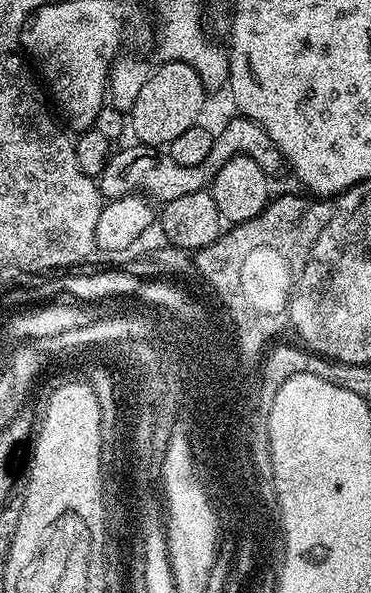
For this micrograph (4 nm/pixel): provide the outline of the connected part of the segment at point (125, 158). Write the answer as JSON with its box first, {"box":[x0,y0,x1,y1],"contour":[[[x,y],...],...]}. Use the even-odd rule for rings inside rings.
{"box":[97,115,285,203],"contour":[[[235,115],[235,118],[223,130],[215,133],[215,142],[213,147],[209,147],[209,155],[205,155],[205,159],[197,167],[184,167],[170,155],[154,157],[151,154],[154,152],[143,147],[136,148],[136,150],[134,153],[131,149],[116,148],[112,152],[111,158],[105,163],[105,171],[101,171],[97,179],[99,192],[104,198],[128,197],[130,193],[137,193],[146,195],[156,202],[164,203],[178,199],[181,195],[189,195],[190,192],[206,190],[217,173],[221,171],[221,167],[234,156],[251,157],[270,179],[275,179],[275,176],[285,169],[283,152],[277,147],[277,143],[273,143],[273,139],[256,121],[251,121],[242,115]]]}

